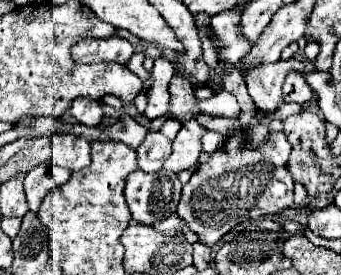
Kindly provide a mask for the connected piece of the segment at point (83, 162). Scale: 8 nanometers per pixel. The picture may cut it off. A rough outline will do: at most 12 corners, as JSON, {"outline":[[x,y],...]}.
{"outline":[[52,135],[52,165],[90,165],[90,141]]}

